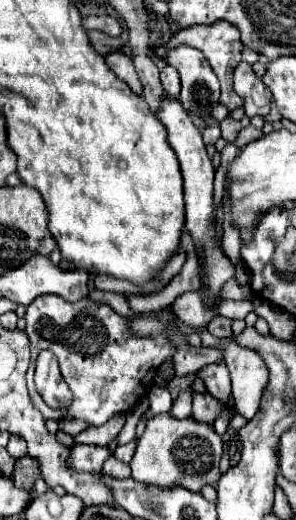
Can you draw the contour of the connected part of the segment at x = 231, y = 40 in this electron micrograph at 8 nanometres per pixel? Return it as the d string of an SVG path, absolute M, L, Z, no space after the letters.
M211 23L211 25L191 25L191 27L183 27L177 33L171 35L171 39L165 43L165 47L177 47L177 45L189 45L195 47L199 51L203 51L205 59L209 61L209 65L213 67L213 71L217 73L219 81L221 81L221 105L225 105L229 111L237 109L243 105L243 99L233 91L233 69L237 67L237 63L241 61L241 49L243 43L239 39L239 29L233 23Z

